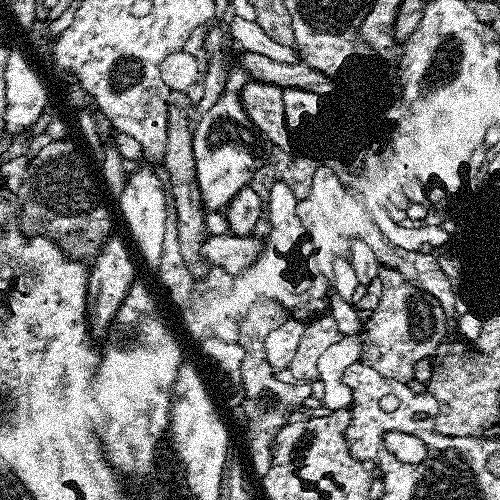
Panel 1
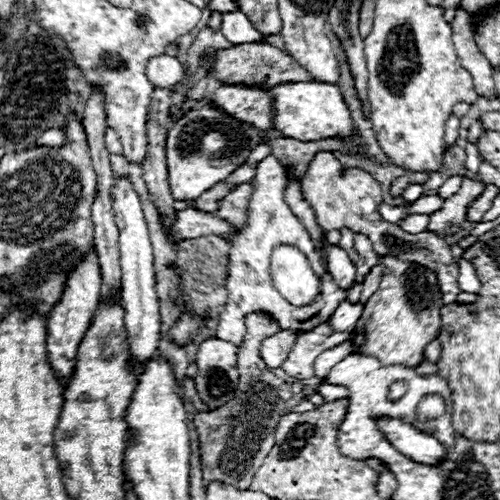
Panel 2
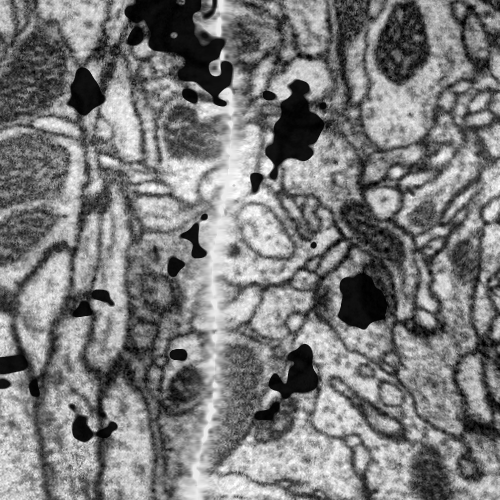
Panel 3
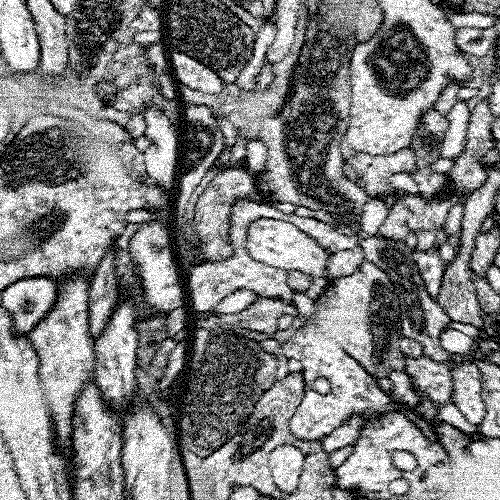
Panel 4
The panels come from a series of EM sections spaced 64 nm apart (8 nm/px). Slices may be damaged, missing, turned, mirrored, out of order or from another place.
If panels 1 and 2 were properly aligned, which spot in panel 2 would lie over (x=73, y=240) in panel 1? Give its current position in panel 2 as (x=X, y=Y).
(x=36, y=270)

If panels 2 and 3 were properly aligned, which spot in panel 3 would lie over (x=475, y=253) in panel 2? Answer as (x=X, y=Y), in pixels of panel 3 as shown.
(x=435, y=259)

